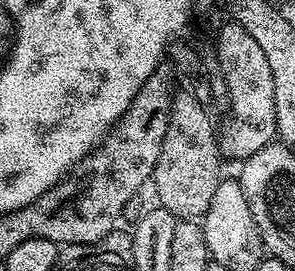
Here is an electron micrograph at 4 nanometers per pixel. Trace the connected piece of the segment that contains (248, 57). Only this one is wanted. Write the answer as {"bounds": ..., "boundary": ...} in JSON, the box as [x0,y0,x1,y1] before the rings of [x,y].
{"bounds":[218,22,278,161],"boundary":[[[223,22],[218,37],[222,44],[222,59],[226,59],[226,67],[230,67],[230,87],[234,87],[234,123],[221,124],[218,150],[227,160],[241,161],[252,157],[252,153],[261,147],[269,147],[275,142],[278,126],[272,69],[268,69],[264,49],[260,49],[252,33],[244,30],[240,24]]]}

